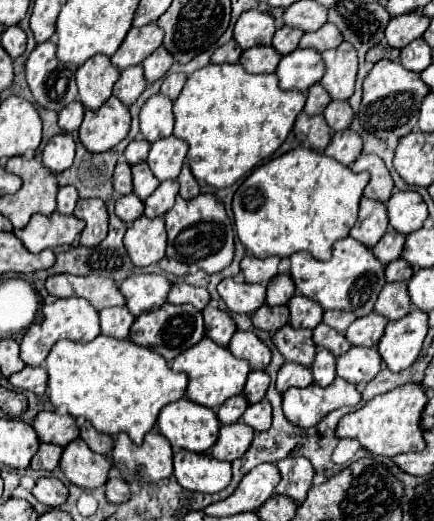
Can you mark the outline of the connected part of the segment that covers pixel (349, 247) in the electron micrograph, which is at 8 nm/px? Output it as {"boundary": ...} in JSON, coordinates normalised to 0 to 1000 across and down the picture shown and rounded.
{"boundary":[[[793,455],[770,466],[765,497],[733,501],[710,486],[677,486],[668,493],[668,532],[700,570],[714,570],[742,585],[742,593],[783,593],[806,597],[820,608],[857,601],[866,570],[885,551],[885,509],[857,489],[857,482],[829,470],[811,455]]]}

